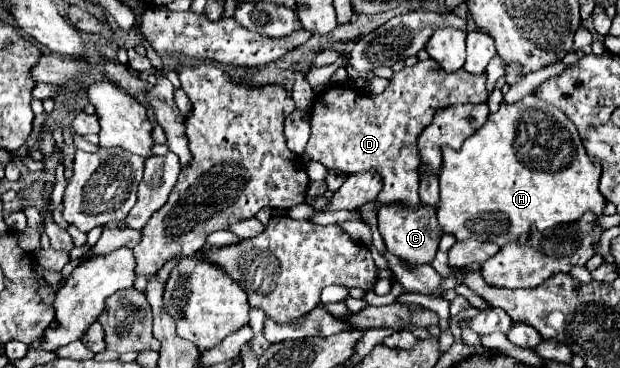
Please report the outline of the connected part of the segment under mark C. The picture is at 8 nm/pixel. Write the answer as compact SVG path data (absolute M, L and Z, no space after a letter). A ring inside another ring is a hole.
M399 204L381 206L377 218L379 218L379 232L385 240L387 250L393 256L397 256L399 260L403 260L409 266L421 266L421 264L433 262L443 230L437 222L437 214L431 206L421 204L419 210L407 210L405 206L399 206Z

